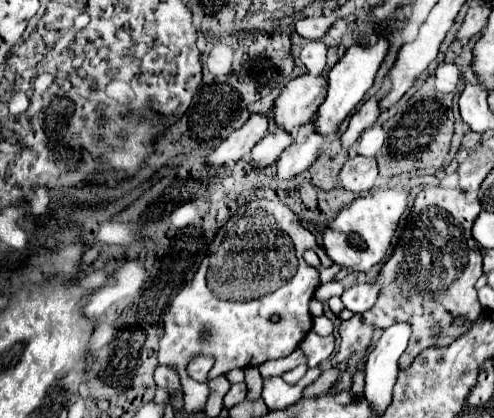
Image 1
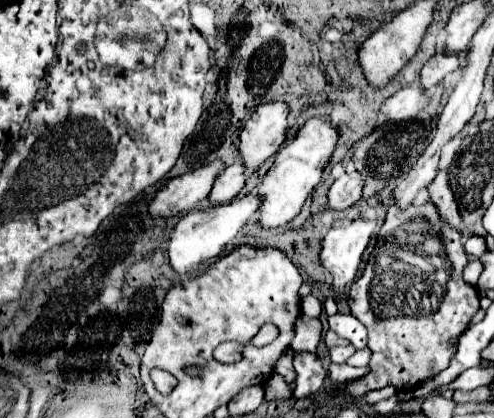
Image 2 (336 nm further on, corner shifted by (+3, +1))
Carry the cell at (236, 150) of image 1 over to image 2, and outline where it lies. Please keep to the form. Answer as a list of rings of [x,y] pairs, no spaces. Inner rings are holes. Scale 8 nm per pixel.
[[[213,159],[189,173],[171,179],[151,201],[149,213],[167,219],[181,211],[193,209],[199,201],[209,197],[221,169],[225,169],[225,163],[221,159]]]

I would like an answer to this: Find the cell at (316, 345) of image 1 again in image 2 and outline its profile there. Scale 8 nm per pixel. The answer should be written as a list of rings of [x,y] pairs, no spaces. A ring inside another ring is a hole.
[[[331,363],[331,365],[329,365],[329,375],[331,375],[331,381],[333,381],[333,383],[337,383],[337,385],[343,385],[343,383],[349,383],[351,379],[363,377],[363,373],[367,373],[367,369],[365,369],[365,367],[357,369],[357,367],[337,365],[337,363]]]

